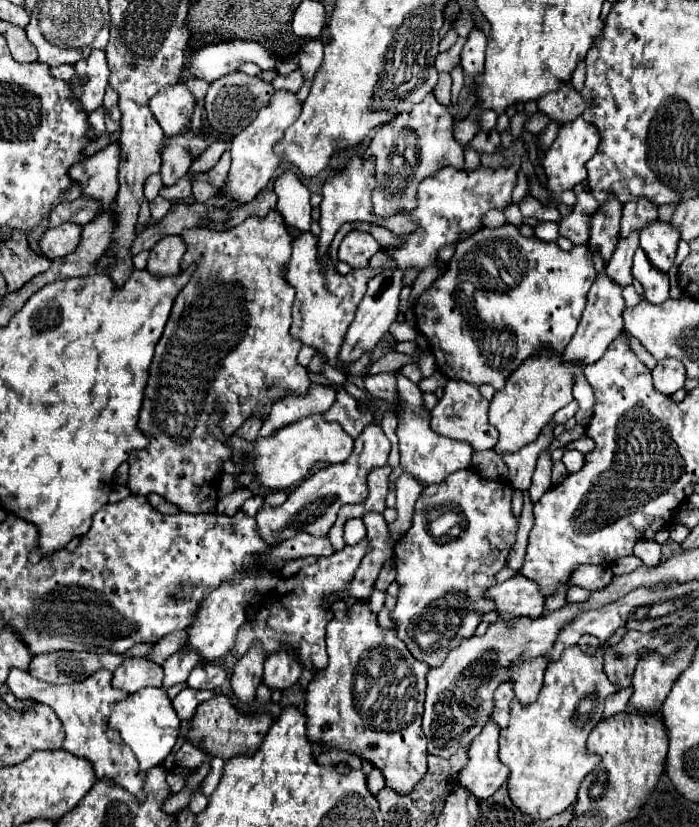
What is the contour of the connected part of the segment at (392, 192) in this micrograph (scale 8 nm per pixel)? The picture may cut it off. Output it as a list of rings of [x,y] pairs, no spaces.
[[[432,93],[426,95],[418,105],[414,105],[410,113],[396,115],[390,123],[378,127],[364,157],[376,159],[376,187],[372,191],[372,213],[380,219],[388,219],[392,215],[412,211],[412,207],[416,207],[418,183],[432,177],[438,169],[444,169],[444,167],[464,169],[464,147],[458,145],[452,137],[452,117],[448,113],[448,107],[440,105]]]

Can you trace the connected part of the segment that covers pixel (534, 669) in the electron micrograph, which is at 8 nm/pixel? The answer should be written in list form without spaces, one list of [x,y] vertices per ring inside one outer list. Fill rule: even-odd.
[[[536,657],[532,661],[518,661],[512,665],[510,671],[510,681],[514,683],[514,699],[520,705],[532,703],[540,689],[542,689],[542,679],[546,671],[546,661],[542,657]]]

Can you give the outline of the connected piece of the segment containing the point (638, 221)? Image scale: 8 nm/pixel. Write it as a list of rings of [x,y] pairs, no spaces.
[[[634,199],[624,205],[622,209],[622,229],[620,237],[630,235],[632,231],[642,231],[648,223],[658,219],[658,207],[652,205],[648,199]]]

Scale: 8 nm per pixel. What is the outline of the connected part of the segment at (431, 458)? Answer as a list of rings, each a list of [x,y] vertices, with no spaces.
[[[396,373],[396,383],[398,393],[404,399],[404,407],[398,411],[398,429],[396,429],[396,435],[400,439],[400,463],[404,471],[414,475],[424,485],[432,485],[444,481],[452,471],[468,469],[474,449],[464,441],[454,441],[436,435],[430,429],[430,413],[422,407],[422,391],[418,389],[418,385],[412,383],[408,377],[404,377],[402,373]]]

